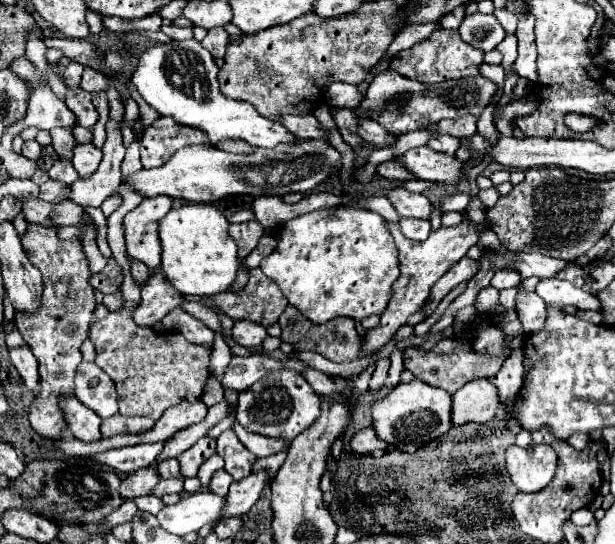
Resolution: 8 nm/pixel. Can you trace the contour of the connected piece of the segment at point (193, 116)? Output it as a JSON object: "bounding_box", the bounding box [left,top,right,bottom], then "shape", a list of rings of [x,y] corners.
{"bounding_box":[132,38,298,148],"shape":[[[190,38],[148,48],[140,56],[138,68],[132,74],[132,82],[136,84],[142,98],[160,112],[160,116],[170,116],[178,124],[204,130],[212,144],[224,138],[242,138],[256,148],[276,148],[278,144],[298,142],[298,138],[280,122],[260,116],[252,104],[222,96],[216,74],[218,66],[214,64],[214,58],[202,48],[198,40]]]}

